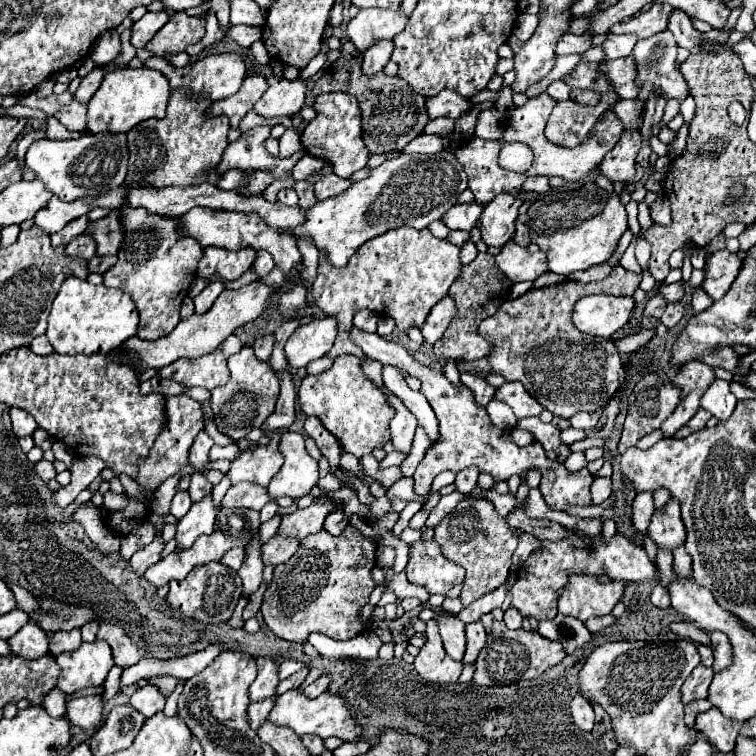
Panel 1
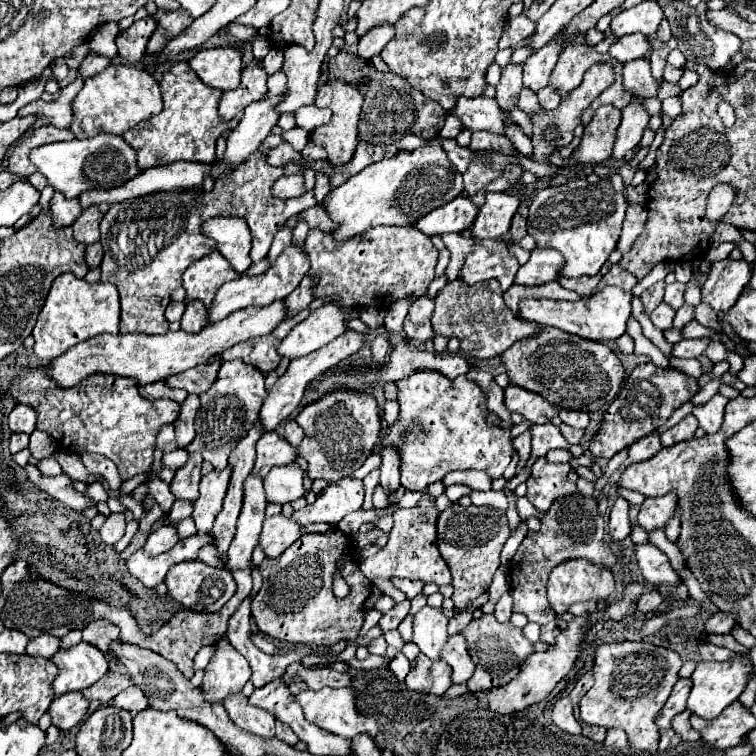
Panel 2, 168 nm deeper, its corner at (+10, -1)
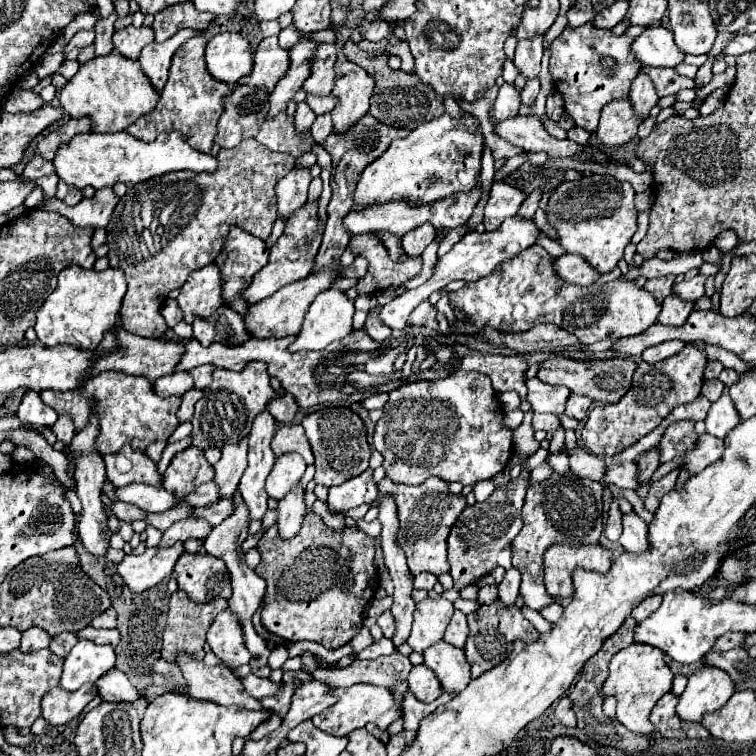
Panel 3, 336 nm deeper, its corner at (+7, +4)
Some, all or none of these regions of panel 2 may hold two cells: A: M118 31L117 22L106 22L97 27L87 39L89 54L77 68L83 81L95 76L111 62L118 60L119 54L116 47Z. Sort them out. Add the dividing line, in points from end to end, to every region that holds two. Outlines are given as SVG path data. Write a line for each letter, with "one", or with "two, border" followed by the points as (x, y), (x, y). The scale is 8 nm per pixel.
A: two, border (89, 53), (98, 53), (111, 61)

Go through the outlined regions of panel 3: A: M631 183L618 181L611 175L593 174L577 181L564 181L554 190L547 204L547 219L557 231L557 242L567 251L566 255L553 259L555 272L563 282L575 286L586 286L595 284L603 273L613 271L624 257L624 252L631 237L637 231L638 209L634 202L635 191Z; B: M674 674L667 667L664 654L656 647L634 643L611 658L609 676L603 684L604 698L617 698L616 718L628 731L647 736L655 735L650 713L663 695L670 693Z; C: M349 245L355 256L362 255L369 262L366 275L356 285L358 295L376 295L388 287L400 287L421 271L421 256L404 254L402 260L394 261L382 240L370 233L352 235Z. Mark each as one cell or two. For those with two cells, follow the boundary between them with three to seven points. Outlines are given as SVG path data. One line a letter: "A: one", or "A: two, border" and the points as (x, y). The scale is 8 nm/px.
A: two, border (567, 254), (574, 253), (582, 256), (601, 273)
B: one
C: one

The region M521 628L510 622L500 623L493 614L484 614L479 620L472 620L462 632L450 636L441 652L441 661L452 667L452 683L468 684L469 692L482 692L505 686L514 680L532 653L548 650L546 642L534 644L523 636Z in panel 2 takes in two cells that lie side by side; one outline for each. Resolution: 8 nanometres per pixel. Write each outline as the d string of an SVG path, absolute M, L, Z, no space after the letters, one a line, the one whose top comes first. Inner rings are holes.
M484 614L479 620L472 620L462 630L467 640L468 652L474 662L475 670L468 679L469 692L482 692L505 686L511 680L514 680L520 672L520 667L524 665L526 659L531 657L532 653L548 650L549 645L546 642L538 641L534 644L529 642L523 636L521 628L512 626L510 622L500 623L493 614Z
M462 632L450 636L441 652L441 661L448 664L448 667L452 667L452 683L465 683L472 676L475 665Z

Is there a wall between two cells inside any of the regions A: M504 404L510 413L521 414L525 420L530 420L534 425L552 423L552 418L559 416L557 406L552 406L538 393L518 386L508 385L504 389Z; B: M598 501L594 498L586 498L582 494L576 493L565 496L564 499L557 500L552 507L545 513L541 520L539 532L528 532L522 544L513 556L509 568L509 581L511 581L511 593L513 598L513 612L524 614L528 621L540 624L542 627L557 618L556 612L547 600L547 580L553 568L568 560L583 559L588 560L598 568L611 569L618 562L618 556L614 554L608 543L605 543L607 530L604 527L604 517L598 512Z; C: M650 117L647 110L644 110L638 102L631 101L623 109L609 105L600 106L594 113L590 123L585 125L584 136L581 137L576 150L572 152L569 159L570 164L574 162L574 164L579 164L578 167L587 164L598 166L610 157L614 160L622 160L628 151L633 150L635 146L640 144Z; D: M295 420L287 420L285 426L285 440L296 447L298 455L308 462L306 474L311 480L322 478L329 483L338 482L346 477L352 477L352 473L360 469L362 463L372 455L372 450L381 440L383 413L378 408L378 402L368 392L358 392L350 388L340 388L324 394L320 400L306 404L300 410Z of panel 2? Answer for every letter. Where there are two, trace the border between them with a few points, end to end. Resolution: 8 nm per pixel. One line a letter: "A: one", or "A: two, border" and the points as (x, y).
A: one
B: one
C: two, border (621, 109), (620, 121), (615, 131), (610, 153), (611, 156)
D: two, border (295, 419), (304, 434), (297, 447)

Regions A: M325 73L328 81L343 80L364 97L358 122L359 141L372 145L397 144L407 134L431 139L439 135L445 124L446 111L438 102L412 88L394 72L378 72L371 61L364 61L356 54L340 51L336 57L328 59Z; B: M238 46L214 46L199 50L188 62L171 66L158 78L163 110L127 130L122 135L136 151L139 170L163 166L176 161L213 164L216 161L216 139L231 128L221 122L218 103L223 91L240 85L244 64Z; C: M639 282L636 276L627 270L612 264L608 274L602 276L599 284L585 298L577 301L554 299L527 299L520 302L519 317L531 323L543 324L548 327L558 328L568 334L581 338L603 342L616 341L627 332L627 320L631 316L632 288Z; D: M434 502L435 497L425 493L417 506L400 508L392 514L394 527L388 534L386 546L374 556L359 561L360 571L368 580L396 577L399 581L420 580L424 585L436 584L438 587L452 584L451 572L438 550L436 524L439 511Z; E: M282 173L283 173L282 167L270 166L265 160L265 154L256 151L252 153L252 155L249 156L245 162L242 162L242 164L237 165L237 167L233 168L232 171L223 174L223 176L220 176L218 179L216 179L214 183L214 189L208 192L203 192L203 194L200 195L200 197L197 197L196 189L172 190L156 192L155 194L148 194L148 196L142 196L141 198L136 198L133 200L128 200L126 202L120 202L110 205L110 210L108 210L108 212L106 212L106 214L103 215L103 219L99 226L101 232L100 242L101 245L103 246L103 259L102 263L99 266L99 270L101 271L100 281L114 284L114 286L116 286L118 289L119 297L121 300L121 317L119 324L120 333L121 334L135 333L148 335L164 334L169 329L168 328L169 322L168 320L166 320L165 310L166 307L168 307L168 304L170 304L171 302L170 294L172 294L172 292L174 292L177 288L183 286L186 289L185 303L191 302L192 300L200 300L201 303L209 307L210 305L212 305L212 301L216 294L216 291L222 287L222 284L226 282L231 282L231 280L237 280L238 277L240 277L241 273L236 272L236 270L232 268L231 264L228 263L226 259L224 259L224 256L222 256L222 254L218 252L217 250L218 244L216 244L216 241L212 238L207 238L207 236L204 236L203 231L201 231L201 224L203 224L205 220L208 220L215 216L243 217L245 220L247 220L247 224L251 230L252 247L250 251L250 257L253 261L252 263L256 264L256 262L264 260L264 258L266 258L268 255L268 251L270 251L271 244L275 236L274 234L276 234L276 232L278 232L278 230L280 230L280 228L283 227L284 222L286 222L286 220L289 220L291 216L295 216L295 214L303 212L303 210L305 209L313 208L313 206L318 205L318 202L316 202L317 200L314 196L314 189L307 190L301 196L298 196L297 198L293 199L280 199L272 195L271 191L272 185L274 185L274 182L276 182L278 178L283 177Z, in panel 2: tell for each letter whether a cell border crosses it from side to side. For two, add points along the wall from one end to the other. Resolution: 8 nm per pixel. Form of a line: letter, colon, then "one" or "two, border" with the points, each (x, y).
A: one
B: two, border (187, 62), (188, 67), (200, 80), (222, 91)
C: two, border (630, 291), (625, 291), (616, 285), (605, 285), (589, 296)
D: one
E: two, border (216, 249), (212, 249), (197, 259), (183, 272), (183, 285)

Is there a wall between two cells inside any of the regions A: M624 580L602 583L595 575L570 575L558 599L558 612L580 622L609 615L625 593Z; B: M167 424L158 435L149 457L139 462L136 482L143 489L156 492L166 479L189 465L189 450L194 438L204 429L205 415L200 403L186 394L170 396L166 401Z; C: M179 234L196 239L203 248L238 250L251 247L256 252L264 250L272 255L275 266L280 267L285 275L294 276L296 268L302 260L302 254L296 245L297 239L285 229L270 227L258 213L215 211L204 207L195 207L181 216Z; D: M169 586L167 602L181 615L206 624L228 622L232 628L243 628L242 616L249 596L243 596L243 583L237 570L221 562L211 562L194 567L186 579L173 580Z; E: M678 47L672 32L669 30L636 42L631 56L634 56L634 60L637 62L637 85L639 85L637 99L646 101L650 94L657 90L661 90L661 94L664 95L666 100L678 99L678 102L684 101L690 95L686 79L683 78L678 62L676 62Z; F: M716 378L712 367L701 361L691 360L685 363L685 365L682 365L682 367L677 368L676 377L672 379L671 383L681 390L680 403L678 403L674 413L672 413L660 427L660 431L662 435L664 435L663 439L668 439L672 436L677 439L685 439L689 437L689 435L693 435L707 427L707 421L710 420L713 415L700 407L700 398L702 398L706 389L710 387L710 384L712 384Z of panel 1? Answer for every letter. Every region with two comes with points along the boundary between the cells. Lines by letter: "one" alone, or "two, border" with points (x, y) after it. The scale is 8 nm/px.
A: one
B: one
C: one
D: two, border (242, 596), (235, 603), (227, 621)
E: one
F: two, border (700, 407), (686, 422), (673, 436)

